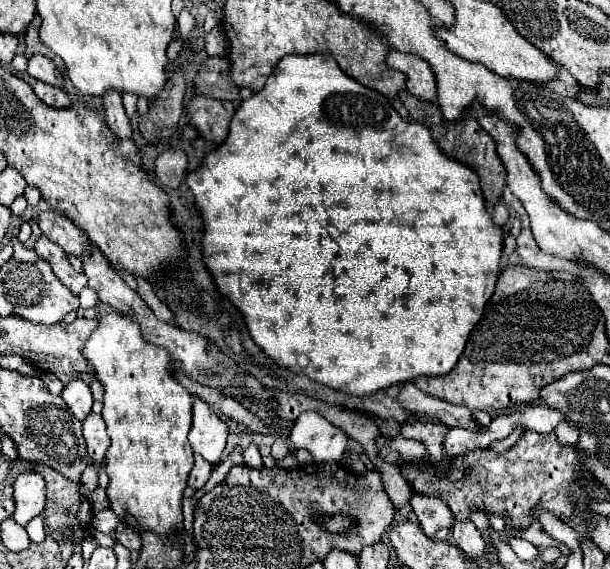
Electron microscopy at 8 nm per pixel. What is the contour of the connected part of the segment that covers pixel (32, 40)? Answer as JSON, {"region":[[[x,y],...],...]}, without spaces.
{"region":[[[39,19],[39,21],[33,21],[33,23],[27,27],[27,45],[29,45],[31,51],[37,51],[37,53],[45,53],[45,55],[49,55],[49,57],[55,57],[55,55],[39,41],[39,37],[37,37],[39,23],[41,23],[41,19]]]}

